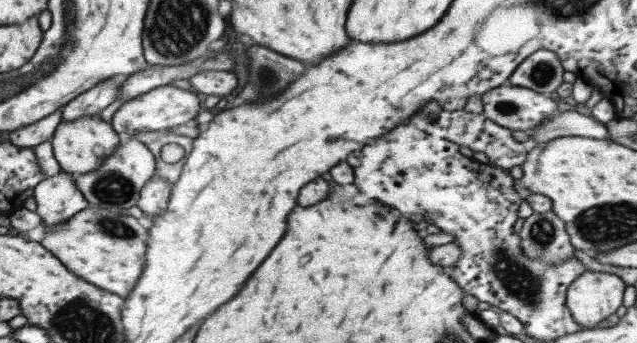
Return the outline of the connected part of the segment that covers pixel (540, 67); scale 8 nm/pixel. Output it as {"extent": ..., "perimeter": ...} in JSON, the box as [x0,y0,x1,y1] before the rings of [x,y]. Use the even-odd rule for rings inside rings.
{"extent":[506,48,564,96],"perimeter":[[[539,48],[520,61],[507,78],[506,84],[529,88],[548,96],[562,84],[562,74],[564,70],[554,52]]]}

